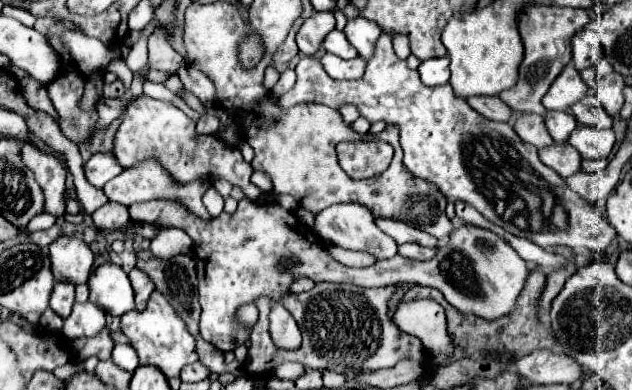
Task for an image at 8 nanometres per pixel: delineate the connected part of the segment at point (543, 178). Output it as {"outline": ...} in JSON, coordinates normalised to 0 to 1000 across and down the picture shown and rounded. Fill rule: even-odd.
{"outline":[[[604,87],[592,118],[592,138],[582,154],[579,185],[570,205],[525,205],[509,164],[500,149],[478,149],[468,169],[472,205],[462,231],[456,231],[449,246],[443,246],[443,272],[459,277],[475,262],[500,262],[516,267],[522,277],[538,277],[541,267],[560,267],[570,282],[570,297],[582,303],[585,313],[608,308],[611,318],[630,318],[633,323],[633,374],[639,385],[639,426],[661,456],[671,456],[684,472],[690,472],[706,503],[734,513],[747,523],[769,564],[782,569],[785,579],[797,585],[801,595],[835,610],[845,626],[867,636],[867,631],[902,631],[911,641],[930,641],[930,646],[953,646],[975,615],[975,590],[962,574],[962,564],[953,554],[953,544],[930,523],[924,508],[918,508],[911,492],[905,492],[886,451],[854,415],[848,374],[832,369],[816,349],[813,328],[797,313],[778,313],[766,297],[759,297],[753,282],[747,282],[737,256],[725,251],[715,236],[712,215],[703,221],[671,221],[665,210],[661,185],[652,185],[639,154],[633,154],[623,138],[620,123],[620,92]],[[873,528],[892,528],[902,559],[902,579],[896,590],[873,590]]]}

